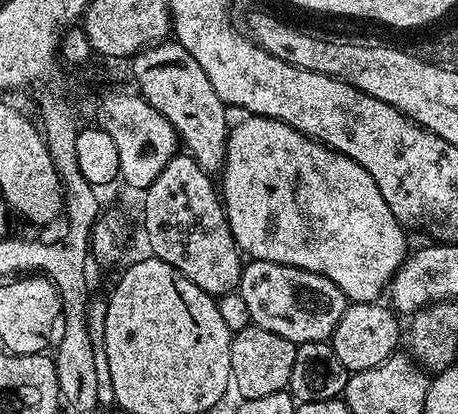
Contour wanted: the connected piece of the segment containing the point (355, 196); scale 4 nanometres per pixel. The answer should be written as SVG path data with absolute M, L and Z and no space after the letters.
M250 115L243 123L238 123L235 127L233 124L226 137L226 153L222 157L220 178L222 178L222 183L220 179L220 198L222 206L226 209L226 220L230 223L234 240L251 260L263 259L273 263L292 265L312 273L320 273L324 277L328 277L328 281L336 284L346 294L350 303L375 302L379 298L378 294L381 291L383 294L389 288L391 279L408 258L407 228L398 222L392 209L388 209L388 201L384 201L384 193L380 193L380 189L376 189L376 181L372 181L368 169L356 165L356 161L352 161L338 151L333 151L325 143L319 143L317 139L309 139L304 133L300 133L292 125L282 123L279 119L269 119L263 115Z

